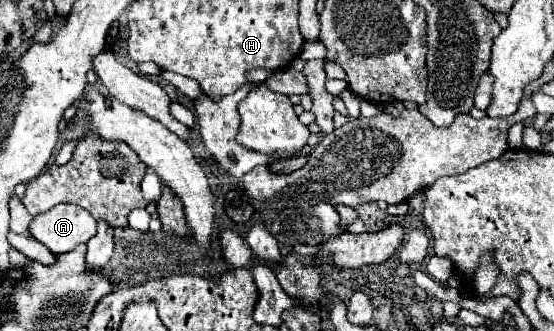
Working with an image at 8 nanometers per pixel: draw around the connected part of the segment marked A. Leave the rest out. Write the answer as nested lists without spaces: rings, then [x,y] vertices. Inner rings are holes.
[[[56,205],[34,217],[32,235],[54,253],[66,253],[86,243],[96,233],[96,221],[78,205]]]

